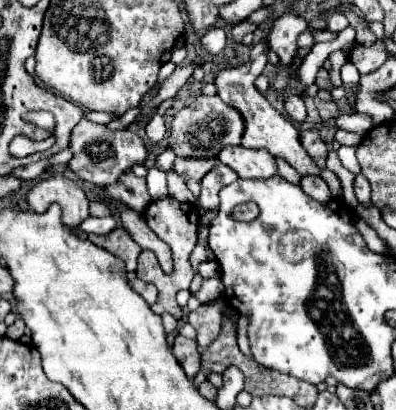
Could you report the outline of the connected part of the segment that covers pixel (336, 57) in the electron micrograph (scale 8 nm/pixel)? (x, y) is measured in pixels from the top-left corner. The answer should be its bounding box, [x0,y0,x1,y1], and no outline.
[328,50,347,88]

